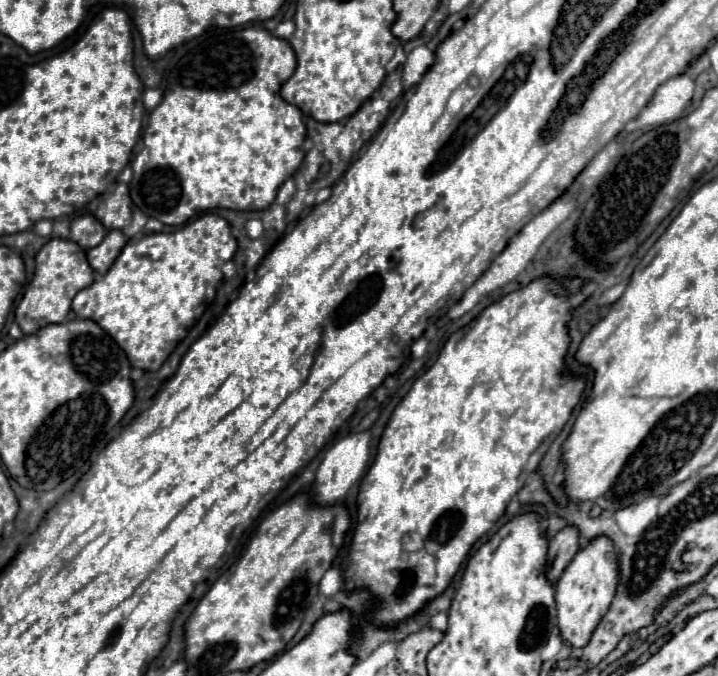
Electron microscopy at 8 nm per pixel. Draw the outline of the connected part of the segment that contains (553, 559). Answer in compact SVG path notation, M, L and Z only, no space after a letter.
M566 525L562 531L558 531L550 539L550 549L548 549L548 579L556 581L570 559L576 555L580 549L580 531L574 525Z

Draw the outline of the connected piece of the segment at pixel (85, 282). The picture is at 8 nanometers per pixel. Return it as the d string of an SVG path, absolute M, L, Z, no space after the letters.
M50 239L36 255L36 271L24 297L16 307L16 323L24 335L36 333L50 323L62 323L70 311L74 295L94 281L94 269L86 259L86 249L70 239Z

